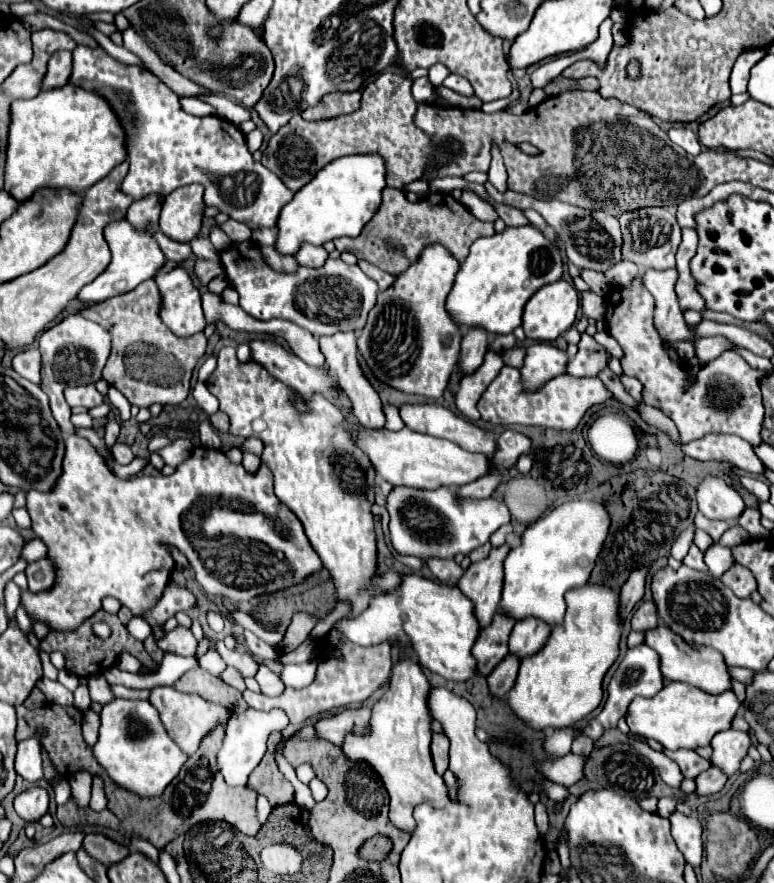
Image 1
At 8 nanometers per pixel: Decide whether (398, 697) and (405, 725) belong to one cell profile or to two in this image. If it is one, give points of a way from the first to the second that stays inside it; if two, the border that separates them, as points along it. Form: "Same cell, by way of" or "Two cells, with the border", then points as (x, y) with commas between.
Same cell, by way of (408, 711)

